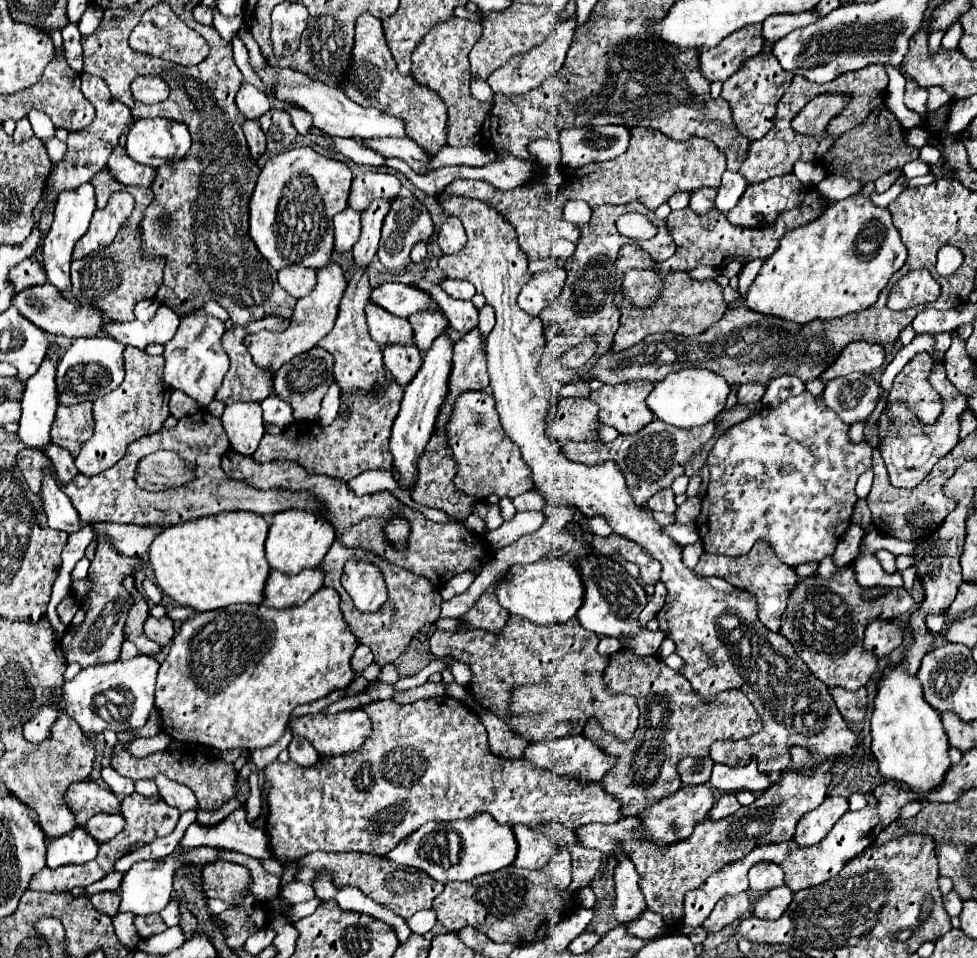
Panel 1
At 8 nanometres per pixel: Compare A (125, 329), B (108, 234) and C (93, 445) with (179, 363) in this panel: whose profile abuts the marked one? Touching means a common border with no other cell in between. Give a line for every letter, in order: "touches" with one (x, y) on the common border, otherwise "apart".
A: touches (175, 331)
B: apart
C: touches (162, 373)

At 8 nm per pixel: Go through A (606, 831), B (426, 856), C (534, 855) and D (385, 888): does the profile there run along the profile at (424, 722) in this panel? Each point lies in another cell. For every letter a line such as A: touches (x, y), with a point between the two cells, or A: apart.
A: touches (600, 822)
B: touches (449, 821)
C: touches (523, 824)
D: touches (341, 851)

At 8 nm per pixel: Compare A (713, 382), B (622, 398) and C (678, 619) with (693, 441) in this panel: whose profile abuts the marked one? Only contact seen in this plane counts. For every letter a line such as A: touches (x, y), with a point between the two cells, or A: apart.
A: touches (679, 426)
B: touches (639, 430)
C: touches (601, 464)

